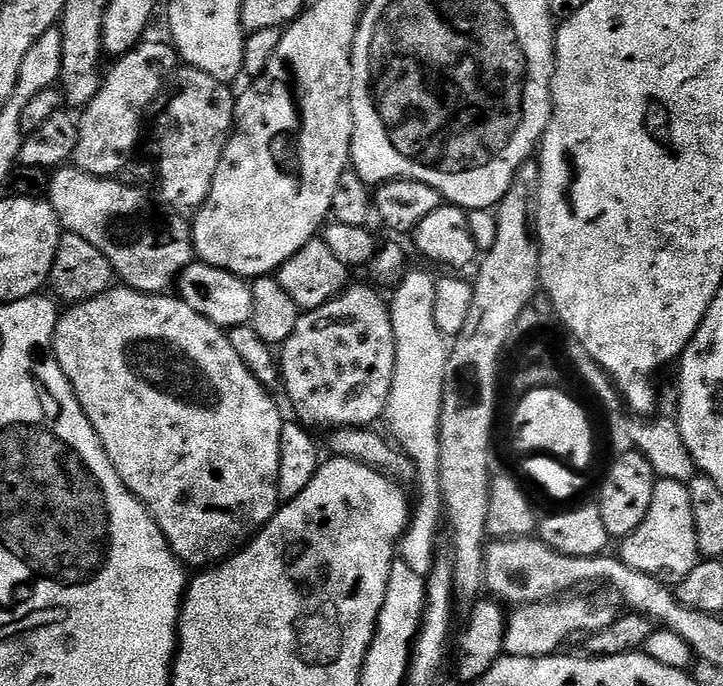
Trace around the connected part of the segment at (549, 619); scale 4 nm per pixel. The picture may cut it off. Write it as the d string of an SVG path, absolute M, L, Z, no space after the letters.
M565 594L554 600L543 600L537 604L522 604L513 607L507 613L508 625L504 631L504 651L507 655L517 656L518 658L534 658L535 656L550 656L561 651L564 640L571 636L583 637L585 634L591 634L598 630L604 630L614 622L618 615L618 600L615 595L609 596L576 596L580 594Z

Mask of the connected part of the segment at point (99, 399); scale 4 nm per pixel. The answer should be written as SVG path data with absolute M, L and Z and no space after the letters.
M113 286L101 296L71 305L67 311L65 316L63 313L56 321L51 355L56 357L58 366L62 366L62 374L66 374L90 426L94 426L118 478L122 478L124 485L140 499L140 503L156 519L156 525L168 539L172 553L181 564L185 566L193 564L196 570L204 570L233 555L278 511L276 479L280 457L280 435L286 420L285 417L280 417L275 402L268 397L269 389L254 378L252 371L244 365L244 359L240 357L238 350L230 346L225 329L202 318L198 310L190 310L190 306L180 299L179 295L135 292L127 286Z

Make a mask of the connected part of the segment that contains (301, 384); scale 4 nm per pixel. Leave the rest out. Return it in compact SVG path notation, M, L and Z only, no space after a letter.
M349 283L344 291L330 302L301 314L290 338L286 338L286 342L279 349L278 367L284 392L296 411L295 419L309 430L368 428L384 415L394 378L396 339L392 329L389 301L385 297L383 300L375 292L377 289L371 283L368 284Z

